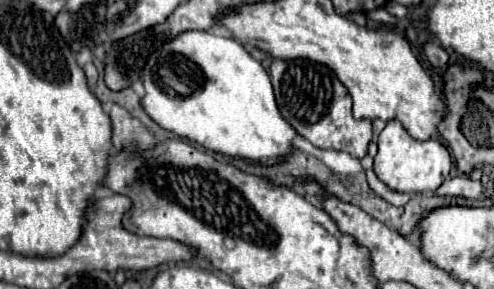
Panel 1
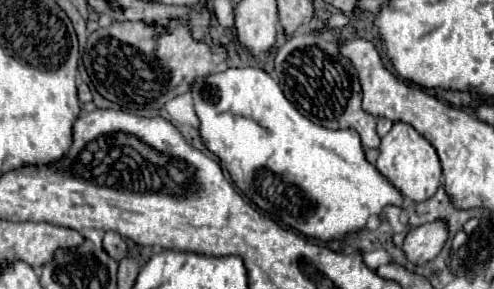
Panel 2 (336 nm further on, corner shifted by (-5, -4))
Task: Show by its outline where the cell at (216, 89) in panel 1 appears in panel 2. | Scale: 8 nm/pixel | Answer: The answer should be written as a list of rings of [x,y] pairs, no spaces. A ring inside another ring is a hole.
[[[258,67],[228,69],[218,75],[208,75],[192,85],[194,109],[200,117],[200,135],[206,147],[226,165],[236,187],[262,211],[272,213],[282,225],[298,233],[322,241],[338,241],[348,233],[362,231],[370,215],[382,217],[384,207],[404,205],[402,193],[382,173],[368,163],[354,129],[326,129],[296,111],[284,97],[280,85]]]

